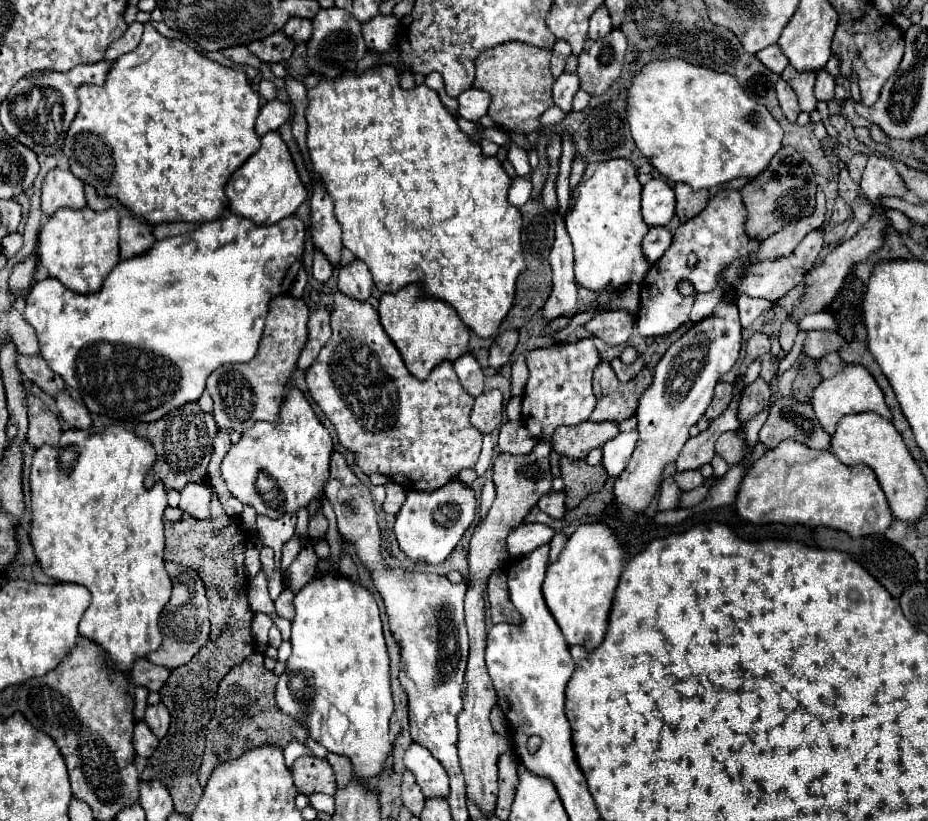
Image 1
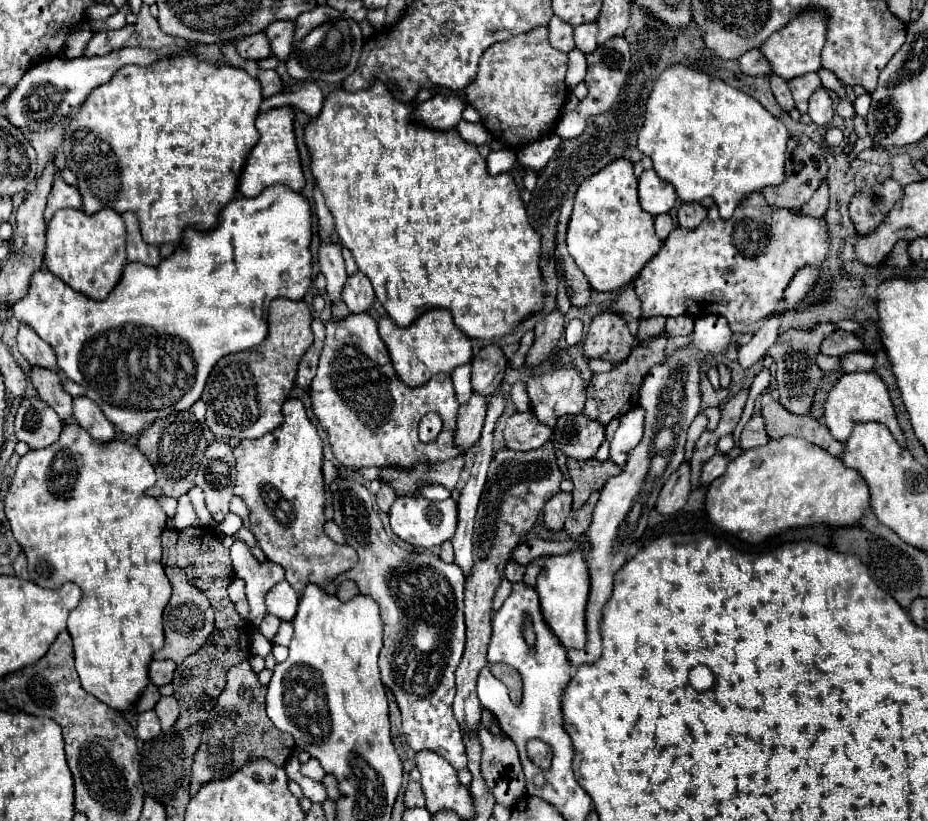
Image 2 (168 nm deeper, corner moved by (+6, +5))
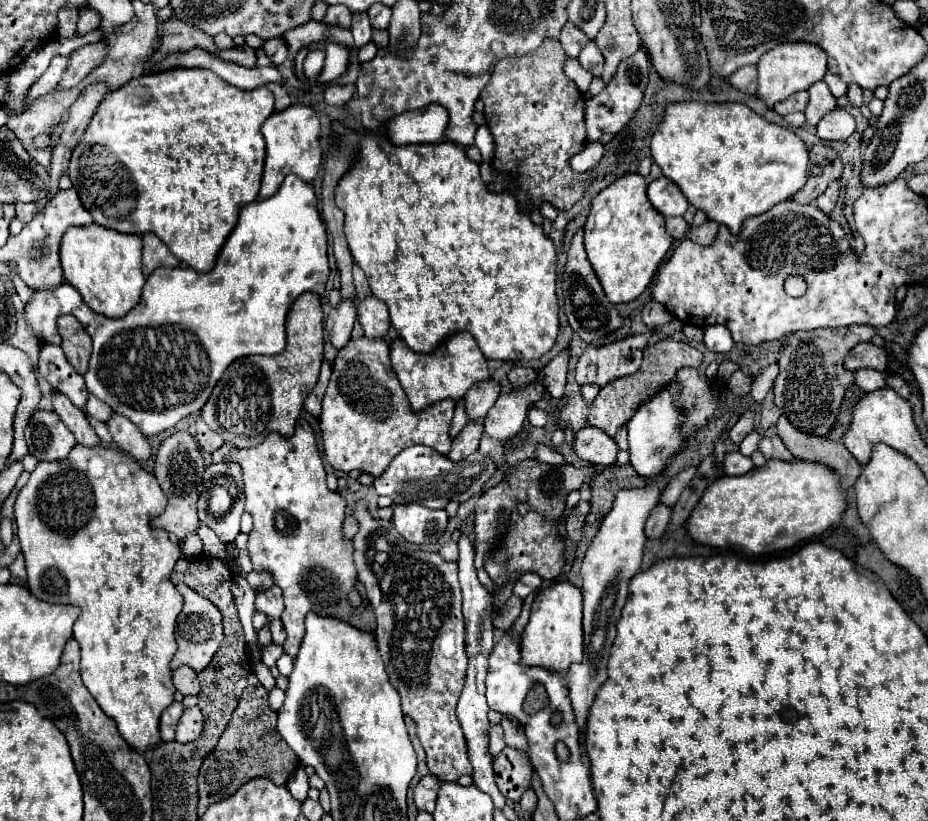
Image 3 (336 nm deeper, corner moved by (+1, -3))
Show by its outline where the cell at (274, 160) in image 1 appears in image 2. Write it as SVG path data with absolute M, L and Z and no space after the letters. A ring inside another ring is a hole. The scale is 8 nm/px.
M289 106L267 110L265 114L257 116L255 126L257 126L261 138L259 138L257 146L251 150L251 154L247 158L247 164L245 164L245 170L239 178L241 196L249 196L249 198L257 196L267 186L273 186L273 184L287 184L295 192L301 192L301 188L305 186L305 176L303 176L303 170L301 170L293 120L295 120L295 112Z

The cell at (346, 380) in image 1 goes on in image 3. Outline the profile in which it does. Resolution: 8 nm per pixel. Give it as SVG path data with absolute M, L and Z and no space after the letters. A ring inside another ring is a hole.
M366 336L350 340L334 358L332 378L322 400L320 430L326 458L334 470L344 474L358 468L378 476L406 446L424 444L440 454L448 454L454 404L454 400L440 400L424 410L412 410L390 366L388 342Z

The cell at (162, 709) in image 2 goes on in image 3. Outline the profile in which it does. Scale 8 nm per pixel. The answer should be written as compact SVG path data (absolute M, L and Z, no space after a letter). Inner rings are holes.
M198 706L194 708L184 708L182 718L178 720L176 728L176 742L192 742L200 736L202 732L202 710Z

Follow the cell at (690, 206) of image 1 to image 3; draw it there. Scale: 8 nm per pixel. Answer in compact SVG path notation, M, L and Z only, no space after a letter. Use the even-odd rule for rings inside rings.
M706 220L702 226L698 226L698 228L690 228L688 238L690 238L692 242L700 244L700 246L708 246L708 244L714 240L716 232L718 232L718 222L714 222L714 220Z

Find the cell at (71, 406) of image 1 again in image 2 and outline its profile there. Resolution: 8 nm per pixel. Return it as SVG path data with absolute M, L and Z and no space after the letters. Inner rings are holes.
M87 396L73 400L73 412L81 428L85 428L97 442L111 442L115 438L115 424L107 420L101 408Z

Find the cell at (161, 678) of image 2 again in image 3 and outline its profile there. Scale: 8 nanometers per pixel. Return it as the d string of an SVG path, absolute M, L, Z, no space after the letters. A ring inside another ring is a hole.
M180 666L178 670L172 670L172 682L174 682L174 688L178 692L182 692L184 696L198 694L198 690L200 690L200 684L196 680L196 672L190 670L188 666Z

